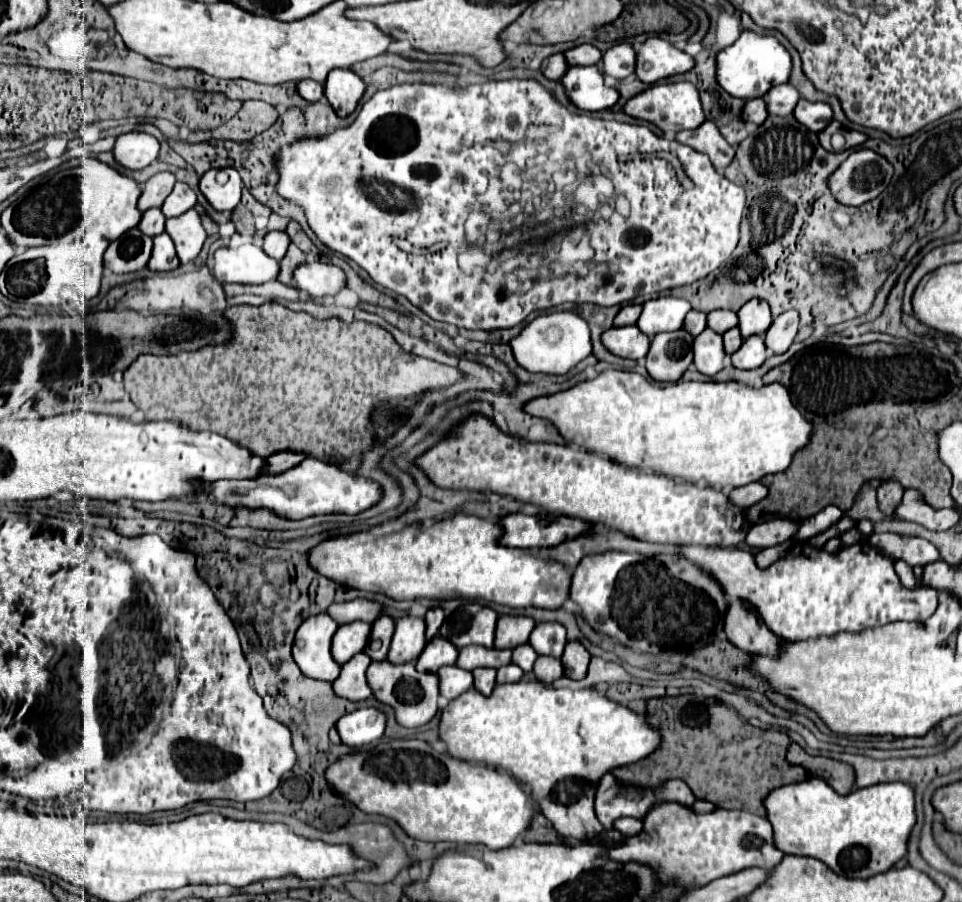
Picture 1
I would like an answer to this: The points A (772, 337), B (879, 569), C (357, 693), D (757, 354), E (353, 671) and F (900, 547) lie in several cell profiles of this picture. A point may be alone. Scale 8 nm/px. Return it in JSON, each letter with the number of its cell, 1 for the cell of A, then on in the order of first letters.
{"A":1,"B":2,"C":3,"D":4,"E":3,"F":5}

